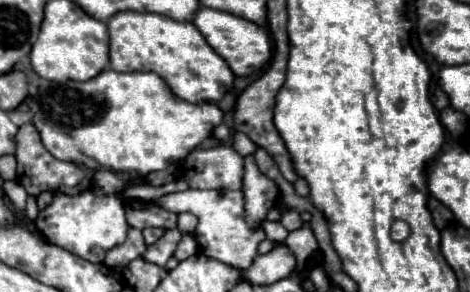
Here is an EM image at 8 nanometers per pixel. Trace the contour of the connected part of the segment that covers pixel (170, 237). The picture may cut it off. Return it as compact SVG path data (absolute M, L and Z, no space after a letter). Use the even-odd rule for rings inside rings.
M171 229L171 231L165 231L165 235L155 243L155 245L149 245L147 251L143 253L143 259L147 263L157 263L157 265L165 265L167 259L173 255L177 243L181 241L185 233L181 233L179 229Z

